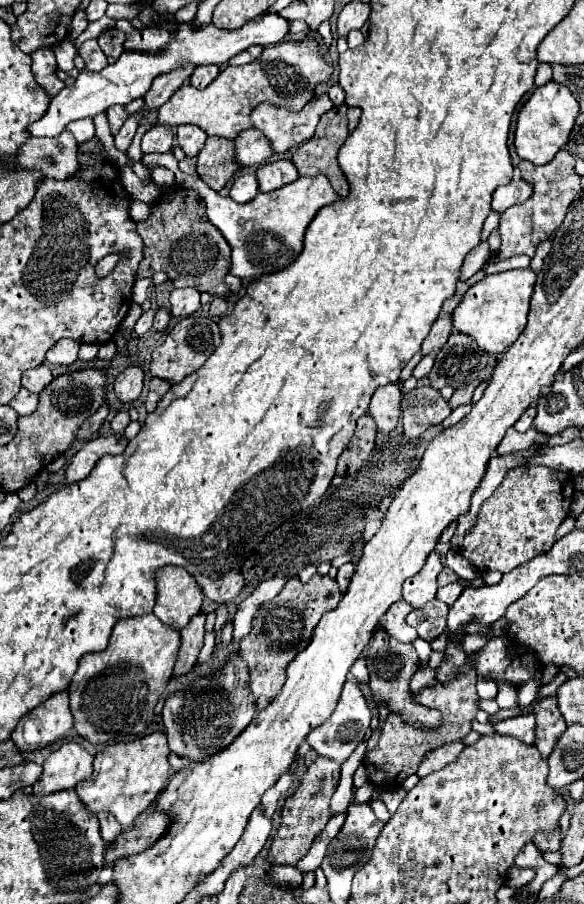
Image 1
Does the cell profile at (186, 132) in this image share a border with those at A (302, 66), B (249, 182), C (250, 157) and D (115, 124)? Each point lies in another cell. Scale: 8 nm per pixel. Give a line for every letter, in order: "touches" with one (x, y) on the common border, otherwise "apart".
A: touches (197, 127)
B: apart
C: apart
D: apart

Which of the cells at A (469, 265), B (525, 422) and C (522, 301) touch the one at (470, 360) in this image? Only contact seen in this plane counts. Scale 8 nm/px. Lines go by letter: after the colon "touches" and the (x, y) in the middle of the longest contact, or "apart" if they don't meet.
A: apart
B: apart
C: touches (473, 341)

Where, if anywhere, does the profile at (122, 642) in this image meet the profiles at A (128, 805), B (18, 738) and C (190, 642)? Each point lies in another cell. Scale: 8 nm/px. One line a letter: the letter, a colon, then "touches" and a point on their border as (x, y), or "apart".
A: touches (119, 740)
B: touches (70, 710)
C: touches (177, 653)

